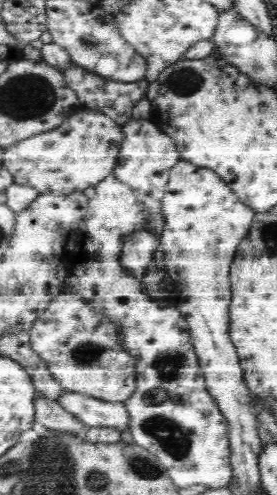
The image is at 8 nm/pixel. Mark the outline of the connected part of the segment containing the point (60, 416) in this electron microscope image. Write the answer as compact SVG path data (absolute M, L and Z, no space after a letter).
M42 396L35 400L36 424L40 422L54 433L77 436L84 430L84 423L75 414L66 410L58 401Z

